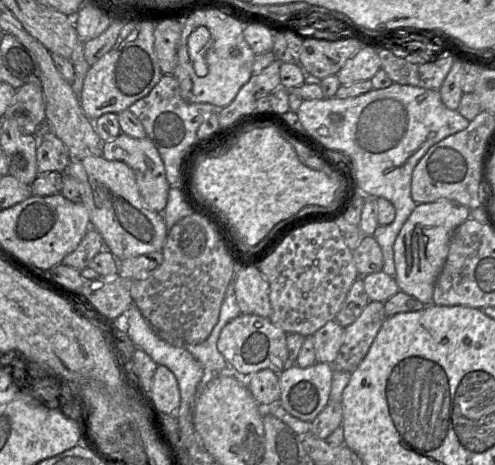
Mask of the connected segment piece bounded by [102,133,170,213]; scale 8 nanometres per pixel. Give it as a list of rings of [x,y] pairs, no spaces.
[[[121,133],[115,140],[102,144],[102,157],[109,161],[126,163],[135,174],[136,183],[144,204],[153,211],[163,213],[167,204],[170,184],[166,179],[164,162],[149,137],[133,138]]]

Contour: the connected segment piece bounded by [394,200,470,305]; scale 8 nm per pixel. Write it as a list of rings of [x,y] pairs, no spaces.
[[[451,200],[417,204],[394,242],[395,280],[400,291],[424,305],[433,304],[436,280],[446,262],[455,229],[470,217],[470,209]]]

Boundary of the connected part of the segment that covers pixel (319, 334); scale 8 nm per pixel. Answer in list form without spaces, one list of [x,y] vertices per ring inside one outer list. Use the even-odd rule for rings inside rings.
[[[331,320],[317,330],[314,335],[314,352],[316,362],[332,364],[343,343],[344,328]]]

